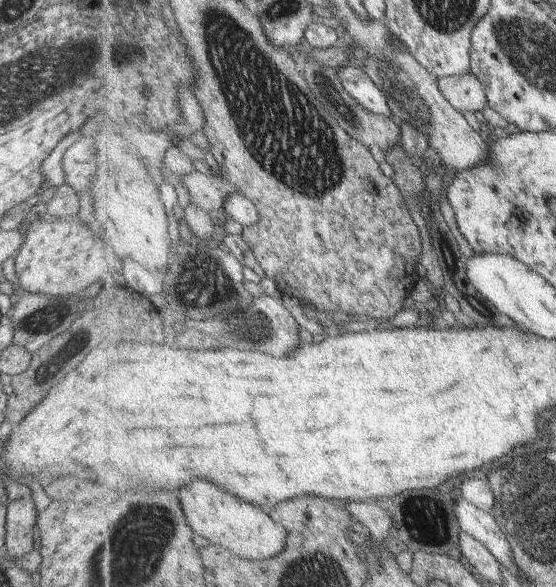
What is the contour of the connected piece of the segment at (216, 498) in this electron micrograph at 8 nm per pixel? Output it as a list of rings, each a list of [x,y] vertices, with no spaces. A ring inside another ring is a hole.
[[[195,480],[195,484],[183,488],[181,504],[187,508],[187,520],[191,520],[193,530],[208,538],[211,544],[220,544],[234,554],[247,558],[247,560],[267,560],[281,554],[288,543],[288,532],[272,516],[267,509],[257,508],[247,504],[219,486],[207,480]]]

